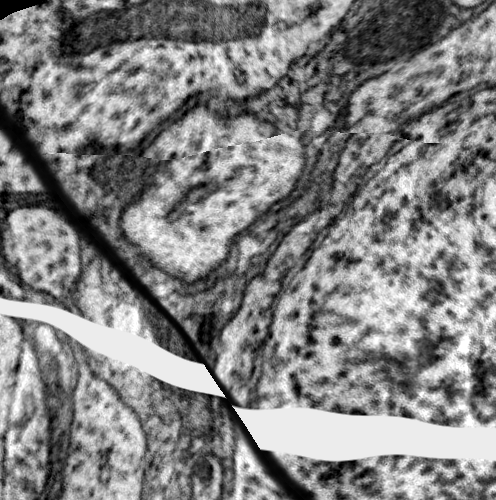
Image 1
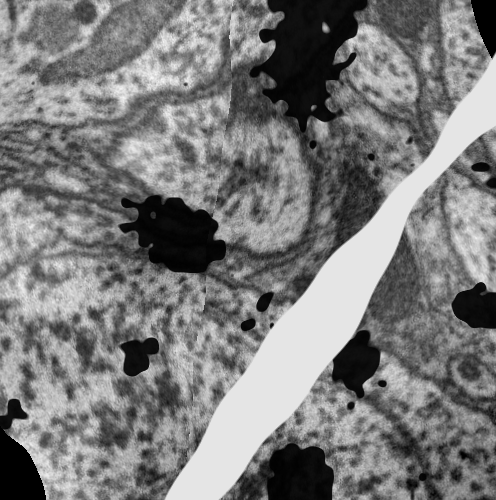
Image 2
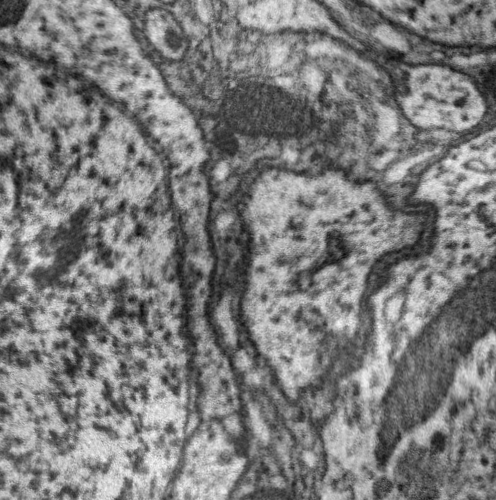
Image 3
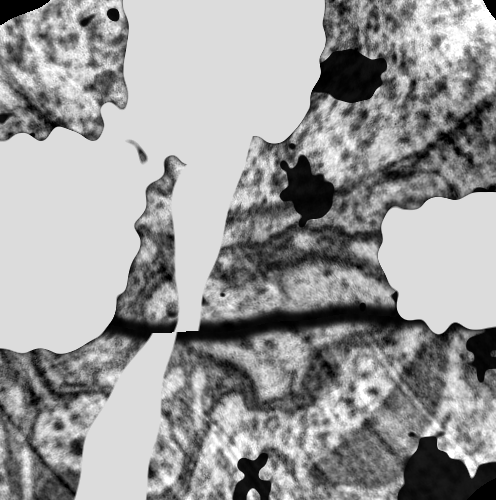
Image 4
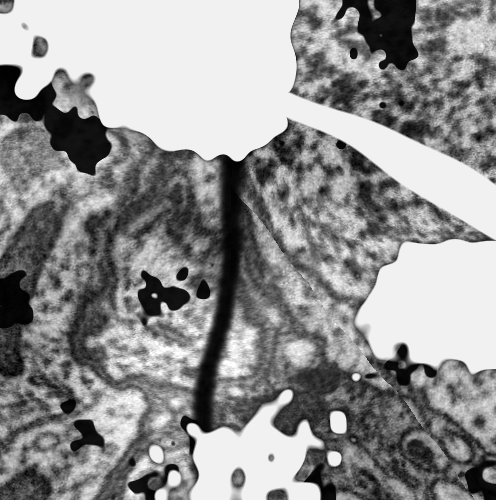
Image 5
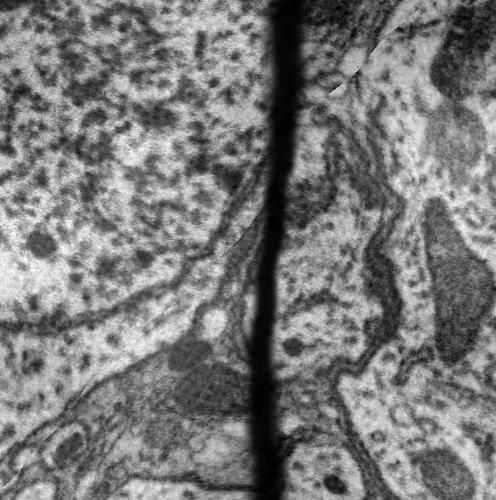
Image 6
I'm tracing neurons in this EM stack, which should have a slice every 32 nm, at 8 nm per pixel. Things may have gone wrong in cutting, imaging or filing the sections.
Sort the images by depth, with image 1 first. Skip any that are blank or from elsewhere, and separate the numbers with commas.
1, 2, 3, 4, 5, 6

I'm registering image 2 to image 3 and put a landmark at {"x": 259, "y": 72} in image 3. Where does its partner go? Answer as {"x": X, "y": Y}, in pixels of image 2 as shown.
{"x": 422, "y": 258}

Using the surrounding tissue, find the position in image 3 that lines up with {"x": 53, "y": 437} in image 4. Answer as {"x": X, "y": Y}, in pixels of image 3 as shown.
{"x": 446, "y": 81}

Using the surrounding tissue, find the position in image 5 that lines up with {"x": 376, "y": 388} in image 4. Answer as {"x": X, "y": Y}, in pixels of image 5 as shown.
{"x": 57, "y": 273}

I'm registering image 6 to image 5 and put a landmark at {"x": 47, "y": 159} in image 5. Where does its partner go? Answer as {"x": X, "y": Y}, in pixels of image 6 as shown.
{"x": 436, "y": 145}

